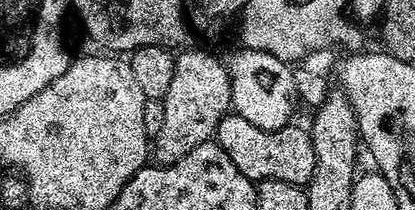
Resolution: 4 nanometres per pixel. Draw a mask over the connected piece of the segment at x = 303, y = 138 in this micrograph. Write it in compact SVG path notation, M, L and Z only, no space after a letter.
M235 111L225 113L224 118L218 123L214 134L217 145L230 155L234 167L246 175L253 183L278 179L282 183L294 183L301 187L307 186L314 175L316 156L311 132L297 123L283 125L280 129L263 129L254 127L247 119L242 119Z

